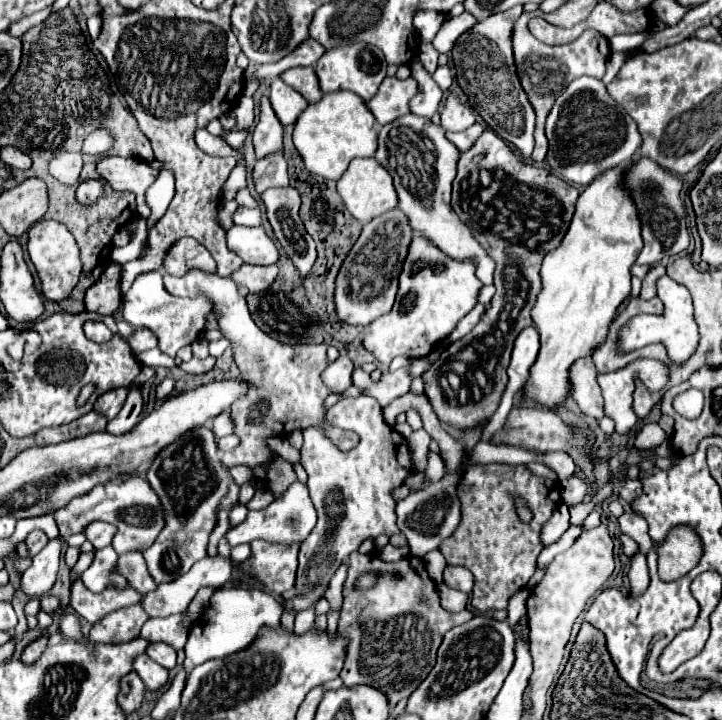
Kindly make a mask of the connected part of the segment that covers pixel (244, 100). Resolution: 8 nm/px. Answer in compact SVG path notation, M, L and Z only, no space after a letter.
M242 95L242 97L238 99L238 105L236 105L234 113L236 113L238 129L242 129L242 127L252 127L252 123L254 123L254 101L252 101L250 97Z

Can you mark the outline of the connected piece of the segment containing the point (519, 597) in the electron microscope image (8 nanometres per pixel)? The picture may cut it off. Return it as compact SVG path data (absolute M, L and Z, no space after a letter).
M524 587L524 589L516 591L510 597L510 601L508 601L508 619L506 619L510 627L514 627L514 623L518 623L520 617L526 615L526 599L528 599L528 595L530 595L530 591Z

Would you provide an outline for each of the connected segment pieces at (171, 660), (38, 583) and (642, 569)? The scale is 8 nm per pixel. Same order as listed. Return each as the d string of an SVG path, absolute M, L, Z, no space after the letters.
M150 643L150 649L146 653L148 657L152 657L156 663L160 663L166 669L176 667L176 651L168 643Z
M58 537L48 541L48 545L38 555L34 555L32 565L22 575L22 591L28 597L42 597L52 589L58 573L60 549L62 549L62 539Z
M636 553L634 557L630 557L628 579L630 579L630 585L632 585L632 595L640 595L646 589L646 585L648 585L648 565L646 565L644 553Z

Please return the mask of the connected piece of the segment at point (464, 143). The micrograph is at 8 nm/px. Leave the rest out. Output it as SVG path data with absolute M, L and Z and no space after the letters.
M474 123L474 125L468 127L466 131L448 133L448 137L450 137L450 141L460 149L460 153L464 153L464 151L468 151L468 149L474 145L474 141L482 135L482 131L484 131L482 123Z

